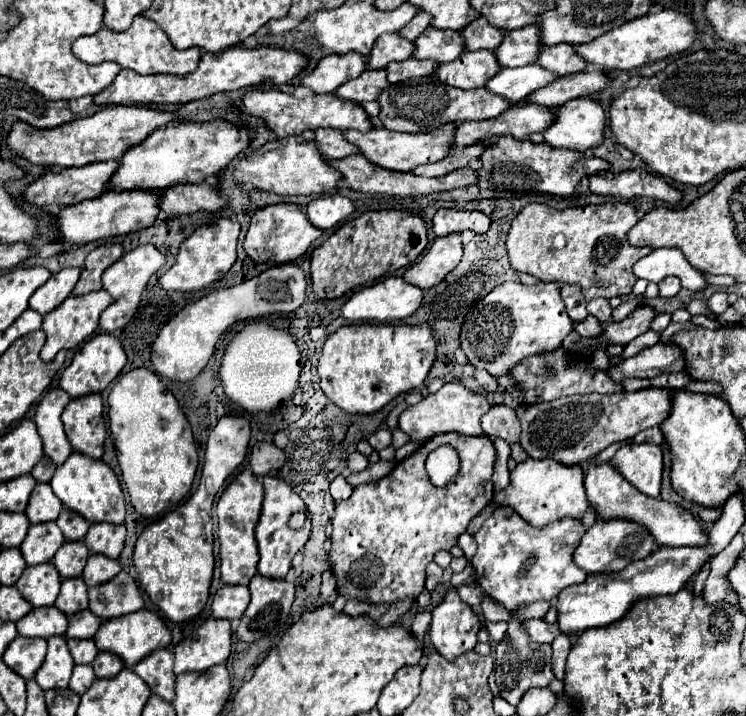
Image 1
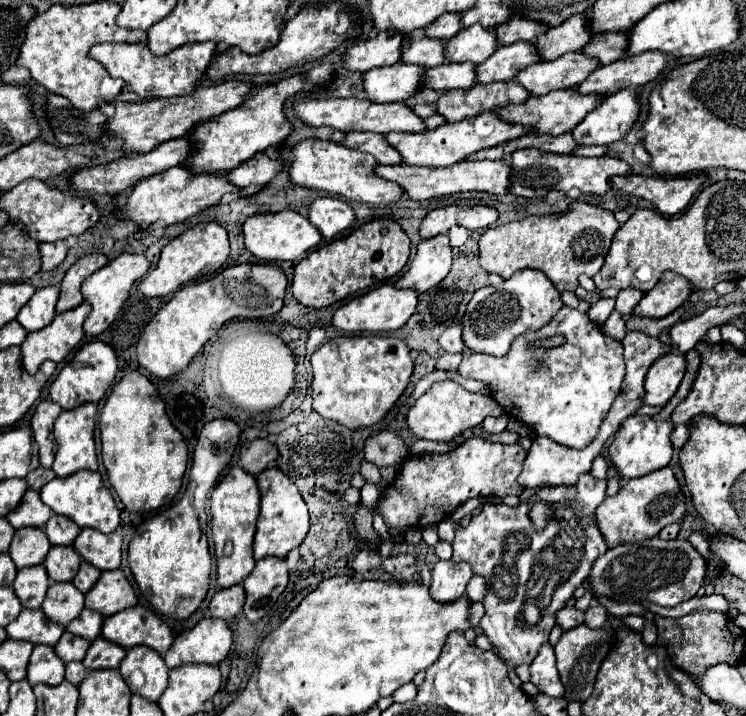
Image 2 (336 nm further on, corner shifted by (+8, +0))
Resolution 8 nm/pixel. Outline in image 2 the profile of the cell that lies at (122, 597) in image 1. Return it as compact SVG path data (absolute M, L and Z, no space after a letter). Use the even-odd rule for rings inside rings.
M122 570L102 572L94 588L86 594L86 608L96 610L102 616L112 616L120 610L136 606L136 602L136 594Z

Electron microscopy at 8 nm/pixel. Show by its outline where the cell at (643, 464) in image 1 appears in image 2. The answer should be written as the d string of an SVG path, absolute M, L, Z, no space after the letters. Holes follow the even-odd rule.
M630 416L622 422L620 432L616 434L614 442L610 444L610 460L616 464L616 470L626 480L646 476L654 470L666 468L672 458L672 444L670 444L670 432L674 430L672 422L656 422L648 416Z

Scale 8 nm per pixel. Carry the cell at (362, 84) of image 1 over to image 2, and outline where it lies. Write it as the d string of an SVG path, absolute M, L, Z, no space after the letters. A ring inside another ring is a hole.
M394 64L364 74L364 94L372 102L402 102L416 94L424 76L422 66Z

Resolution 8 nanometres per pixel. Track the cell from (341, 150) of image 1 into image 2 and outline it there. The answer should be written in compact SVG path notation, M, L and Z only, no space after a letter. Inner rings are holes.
M350 132L344 138L344 146L372 154L378 160L378 164L394 166L402 162L402 156L386 142L382 134L376 134L376 132Z

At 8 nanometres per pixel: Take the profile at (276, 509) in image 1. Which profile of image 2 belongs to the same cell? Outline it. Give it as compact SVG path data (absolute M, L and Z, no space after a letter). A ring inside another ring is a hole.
M266 468L266 472L260 472L256 476L260 494L262 494L262 506L260 516L256 522L256 536L254 536L254 560L262 560L264 556L276 556L286 558L286 554L302 544L302 540L308 534L310 520L308 520L308 508L296 488L296 484L278 468Z

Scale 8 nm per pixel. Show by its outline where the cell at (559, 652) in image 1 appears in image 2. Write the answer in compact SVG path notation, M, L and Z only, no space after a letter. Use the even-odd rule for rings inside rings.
M596 604L596 606L590 606L586 612L584 612L584 624L588 628L602 628L606 624L606 618L608 618L608 612L602 604Z

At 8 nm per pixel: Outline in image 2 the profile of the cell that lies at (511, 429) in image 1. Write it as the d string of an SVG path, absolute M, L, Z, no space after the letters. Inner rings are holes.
M506 414L500 416L500 418L492 418L492 416L488 416L488 418L482 422L482 426L484 426L484 430L486 430L488 434L504 432L504 430L506 430L506 424L508 424L508 416L506 416Z

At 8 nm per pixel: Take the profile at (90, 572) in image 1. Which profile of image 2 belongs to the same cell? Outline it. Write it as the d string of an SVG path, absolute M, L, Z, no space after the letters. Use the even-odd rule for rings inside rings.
M82 562L80 564L80 570L78 570L78 574L74 576L74 580L72 580L72 584L80 590L80 592L88 592L94 584L96 584L96 580L100 578L100 570L98 568L94 568L92 564L86 564L86 562Z

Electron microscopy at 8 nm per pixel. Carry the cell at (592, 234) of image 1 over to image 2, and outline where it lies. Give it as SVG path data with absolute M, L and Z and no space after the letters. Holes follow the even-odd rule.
M572 202L570 208L556 218L528 216L518 222L488 228L480 238L480 264L490 274L510 278L514 272L534 268L544 272L558 292L576 290L578 276L594 276L600 272L604 258L610 250L612 236L620 228L620 222L610 210L592 206L588 202Z

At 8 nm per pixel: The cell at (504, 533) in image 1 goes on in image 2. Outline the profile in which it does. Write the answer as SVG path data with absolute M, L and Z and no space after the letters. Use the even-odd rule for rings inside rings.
M584 474L576 486L558 486L558 488L542 488L528 502L520 506L506 504L484 504L480 514L470 520L466 528L456 526L454 546L454 562L468 562L472 572L486 580L488 592L484 602L486 614L480 620L482 632L494 646L494 652L510 666L516 668L520 664L530 664L544 642L548 642L548 634L554 628L554 614L564 606L566 600L572 598L572 592L586 580L592 562L608 550L598 526L596 526L596 508L606 498L606 480L596 480L592 474ZM546 504L554 508L554 512L544 512L550 518L536 524L532 518L532 508Z

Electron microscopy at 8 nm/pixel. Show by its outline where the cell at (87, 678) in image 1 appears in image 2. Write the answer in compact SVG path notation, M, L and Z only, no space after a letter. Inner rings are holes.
M70 662L66 664L66 680L74 686L78 686L86 676L86 668L82 662Z

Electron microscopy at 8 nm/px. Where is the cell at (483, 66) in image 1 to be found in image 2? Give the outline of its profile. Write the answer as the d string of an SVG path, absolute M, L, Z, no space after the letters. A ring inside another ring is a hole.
M528 42L498 46L496 52L486 62L476 66L476 80L480 84L512 80L512 76L518 70L522 70L534 62L538 62L538 56L534 56L534 48Z

